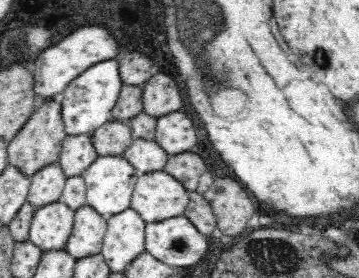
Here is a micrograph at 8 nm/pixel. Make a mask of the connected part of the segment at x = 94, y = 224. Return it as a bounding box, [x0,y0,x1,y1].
[65,205,106,261]

